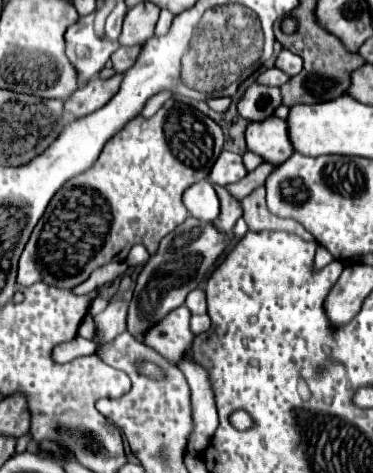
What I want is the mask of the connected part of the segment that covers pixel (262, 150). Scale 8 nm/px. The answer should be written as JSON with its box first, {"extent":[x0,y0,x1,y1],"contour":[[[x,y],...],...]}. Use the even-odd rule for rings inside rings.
{"extent":[246,117,292,165],"contour":[[[268,117],[264,121],[248,123],[246,129],[246,147],[248,151],[262,157],[264,163],[280,165],[292,153],[292,143],[288,139],[286,121],[278,117]]]}

